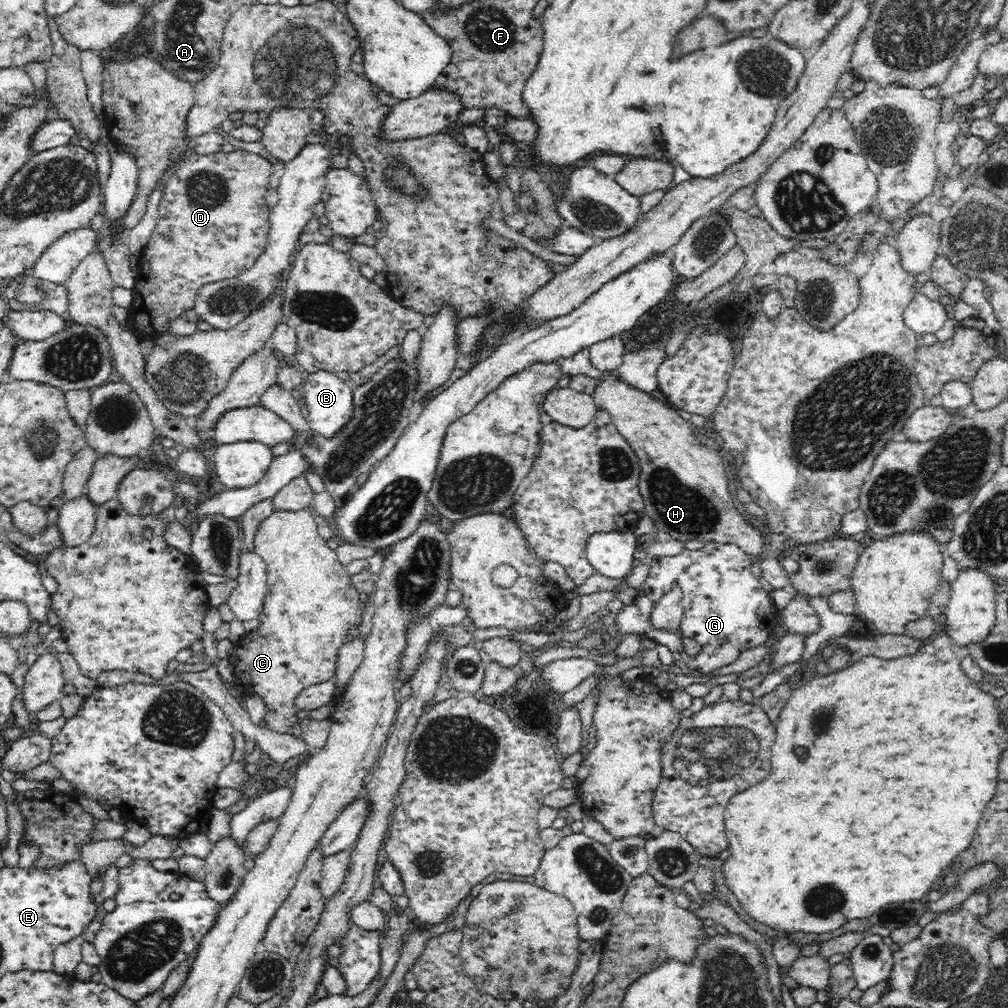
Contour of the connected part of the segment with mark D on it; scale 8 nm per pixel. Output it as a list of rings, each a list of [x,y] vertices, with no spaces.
[[[234,150],[234,152],[216,152],[212,155],[200,155],[190,154],[188,158],[184,158],[182,162],[178,162],[178,166],[173,168],[169,175],[162,183],[162,196],[159,200],[158,210],[159,218],[156,226],[152,231],[151,238],[148,240],[146,247],[144,248],[141,260],[137,267],[136,277],[137,282],[134,288],[132,288],[132,294],[134,294],[134,300],[130,304],[130,308],[127,309],[128,317],[127,323],[123,326],[124,332],[132,332],[136,336],[137,340],[144,340],[144,338],[155,338],[159,335],[168,334],[168,325],[178,317],[182,317],[186,309],[193,309],[196,293],[203,284],[213,283],[219,280],[226,280],[240,276],[242,272],[246,272],[249,268],[252,268],[256,260],[262,256],[265,252],[267,243],[269,242],[269,230],[270,221],[268,212],[271,209],[266,202],[265,194],[269,190],[269,178],[272,175],[272,165],[270,161],[262,158],[253,153],[248,153],[242,150]]]

